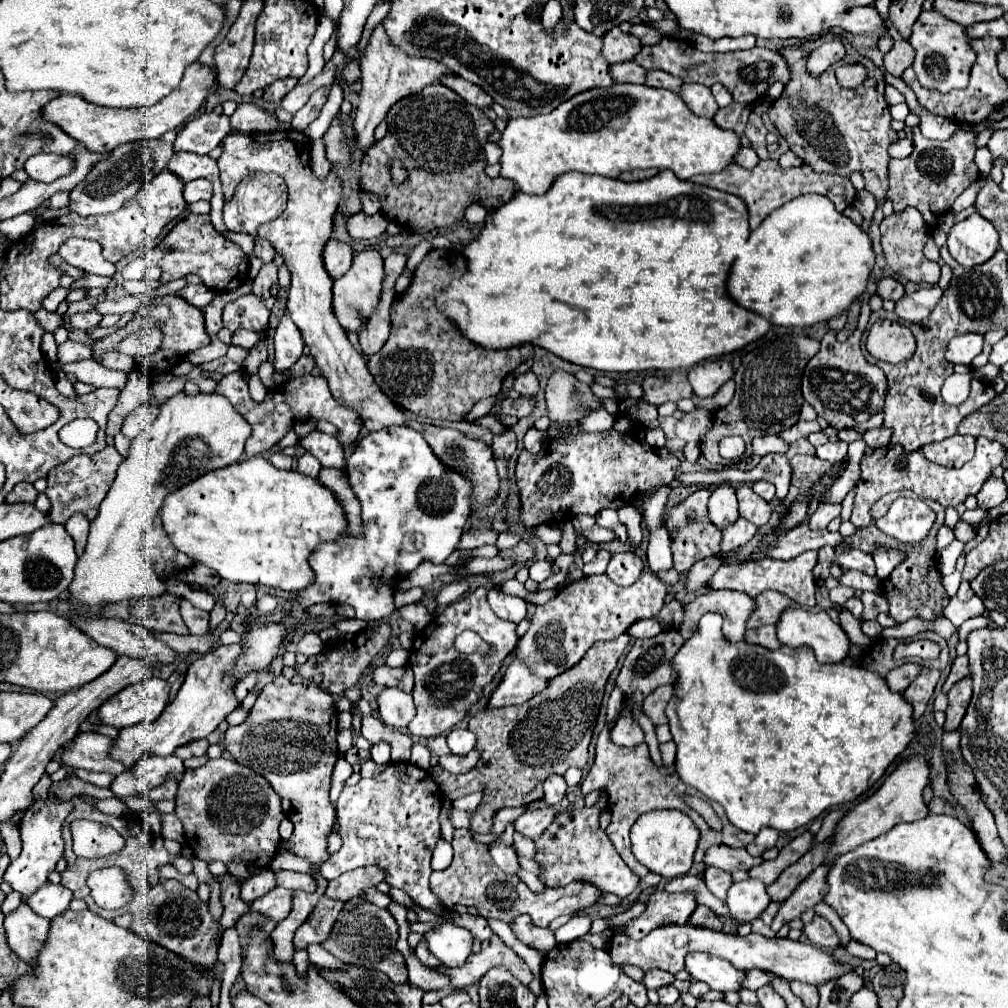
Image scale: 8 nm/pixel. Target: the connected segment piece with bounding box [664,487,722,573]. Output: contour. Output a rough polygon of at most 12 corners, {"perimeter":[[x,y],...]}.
{"perimeter":[[702,487],[666,515],[674,569],[720,551]]}

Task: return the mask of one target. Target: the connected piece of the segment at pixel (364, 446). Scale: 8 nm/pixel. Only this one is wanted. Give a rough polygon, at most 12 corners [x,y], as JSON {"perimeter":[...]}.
{"perimeter":[[410,427],[362,437],[346,475],[362,505],[310,553],[304,609],[394,611],[390,579],[444,563],[472,485]]}

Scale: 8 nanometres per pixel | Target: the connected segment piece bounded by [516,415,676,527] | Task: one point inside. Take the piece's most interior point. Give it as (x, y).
(593, 471)

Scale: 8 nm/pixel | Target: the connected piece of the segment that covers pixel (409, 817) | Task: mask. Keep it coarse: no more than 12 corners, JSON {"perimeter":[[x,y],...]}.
{"perimeter":[[392,763],[344,787],[336,879],[378,865],[386,883],[442,913],[430,891],[442,793]]}

